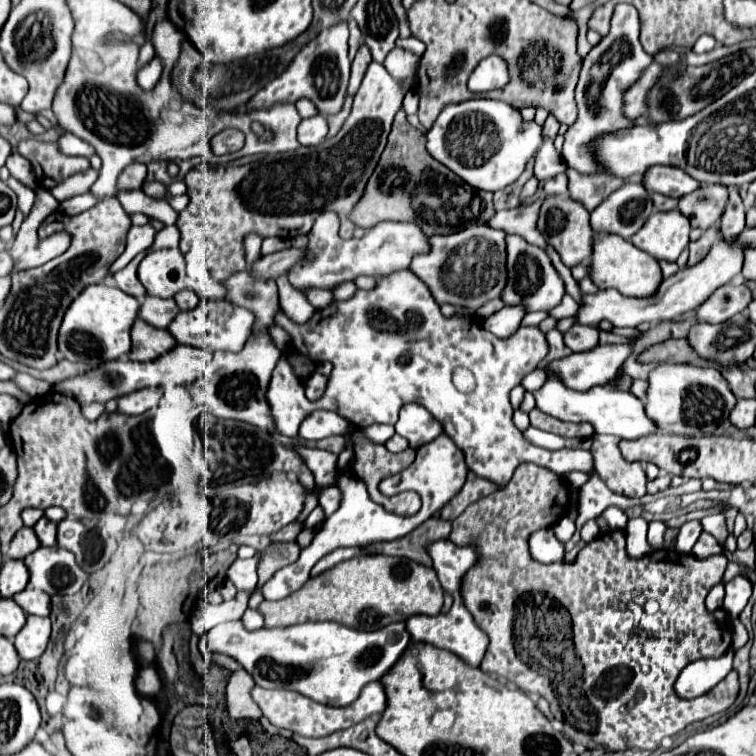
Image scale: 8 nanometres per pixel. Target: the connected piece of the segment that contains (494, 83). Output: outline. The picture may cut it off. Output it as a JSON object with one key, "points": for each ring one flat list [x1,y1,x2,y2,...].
{"points":[[489,56,479,62,475,72,469,78,469,90,471,92,489,92,495,88,501,88,509,82,509,68,505,66,505,60,499,56]]}

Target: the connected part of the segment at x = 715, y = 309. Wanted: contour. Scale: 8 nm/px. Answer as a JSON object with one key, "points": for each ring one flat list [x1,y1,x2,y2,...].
{"points":[[729,282,721,288,717,288,707,302,703,302,695,316,701,322,709,322,709,324,719,324,729,320,731,316,743,312,743,308,747,308,747,302,751,302,751,292,743,282]]}

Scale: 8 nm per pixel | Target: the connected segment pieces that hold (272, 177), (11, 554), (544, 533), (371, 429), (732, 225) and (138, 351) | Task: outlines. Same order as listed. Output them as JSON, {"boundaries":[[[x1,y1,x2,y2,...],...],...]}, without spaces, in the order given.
{"boundaries":[[[373,60,337,136,319,146,301,146,299,150,265,156,263,160,243,166,209,166,201,170,201,178,189,178,189,204,177,218,181,230,179,248,187,264,189,252,197,252,211,278,225,282,229,274,245,270,243,236,247,232,259,232,265,238,295,238,309,234,315,218,327,210,339,216,341,238,351,238,355,224,349,220,349,212,361,198,365,182,377,166,405,92,407,88,389,76,383,64]],[[23,526,15,536,13,536,13,542,9,546,9,552,7,552,7,558,17,558,17,560,23,560,27,554,31,554,33,550,39,548,39,540,35,536,35,532,27,526]],[[551,528,537,530,529,540,529,550,531,550,531,556,543,564,561,562,565,556,565,544,557,540]],[[373,424,367,428,362,428,361,433,375,443,384,444,395,434,395,429,391,425]],[[734,190,730,193,729,204,721,218,721,238,733,240,735,236,739,236,739,232,743,232,743,228,745,228,745,208,739,192]],[[137,318,137,322,133,322,131,350,127,356,129,356,129,360,147,362,147,360,159,358,161,354,171,350,175,344,177,344,175,338,167,330,153,328,151,324]]]}

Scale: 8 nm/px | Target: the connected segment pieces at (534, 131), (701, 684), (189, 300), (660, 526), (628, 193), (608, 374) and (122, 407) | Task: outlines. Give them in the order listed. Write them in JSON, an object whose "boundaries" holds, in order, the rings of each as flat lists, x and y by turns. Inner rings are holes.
{"boundaries":[[[467,100,443,108,427,132,429,154,479,190,497,192,515,182,541,146,541,126,525,122,513,106,501,100]],[[733,650,719,658,701,658,685,666,675,682,675,694,681,700,697,698,717,686,733,670]],[[181,290,181,292,177,292,177,294,173,296,173,300,177,302,177,308,179,308,179,310,193,310,193,308,199,304,197,294,191,292,191,290]],[[649,522,649,544,655,548,655,550,659,550,659,548,663,548,663,532,665,532,665,524,663,522]],[[625,182,591,212,591,226,597,234,619,234,625,240,645,224,653,202,641,182]],[[629,342,595,346,593,350,551,362,547,366,547,372,557,370,569,388,583,392,591,386,605,386,633,352,635,346]],[[145,388,127,394,125,398,117,398,117,412,121,414,143,414,149,408,157,406,161,398,161,388]]]}

